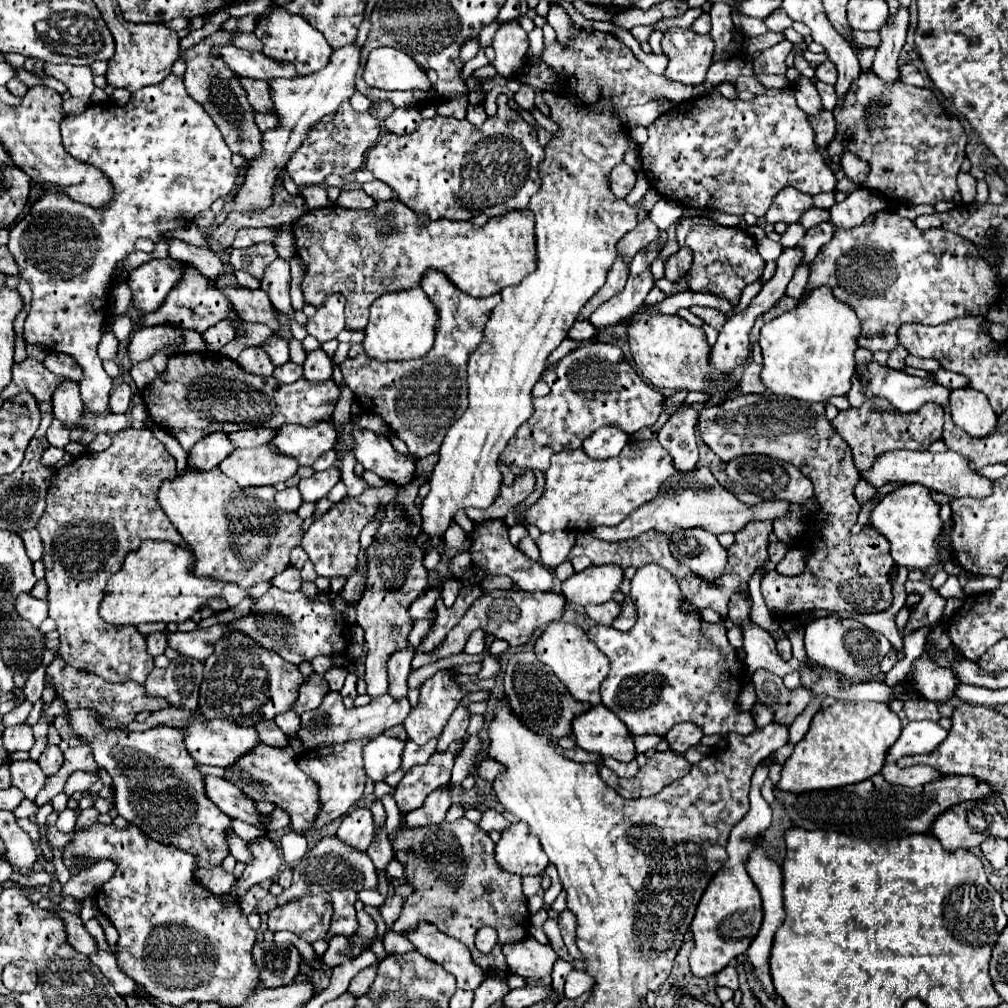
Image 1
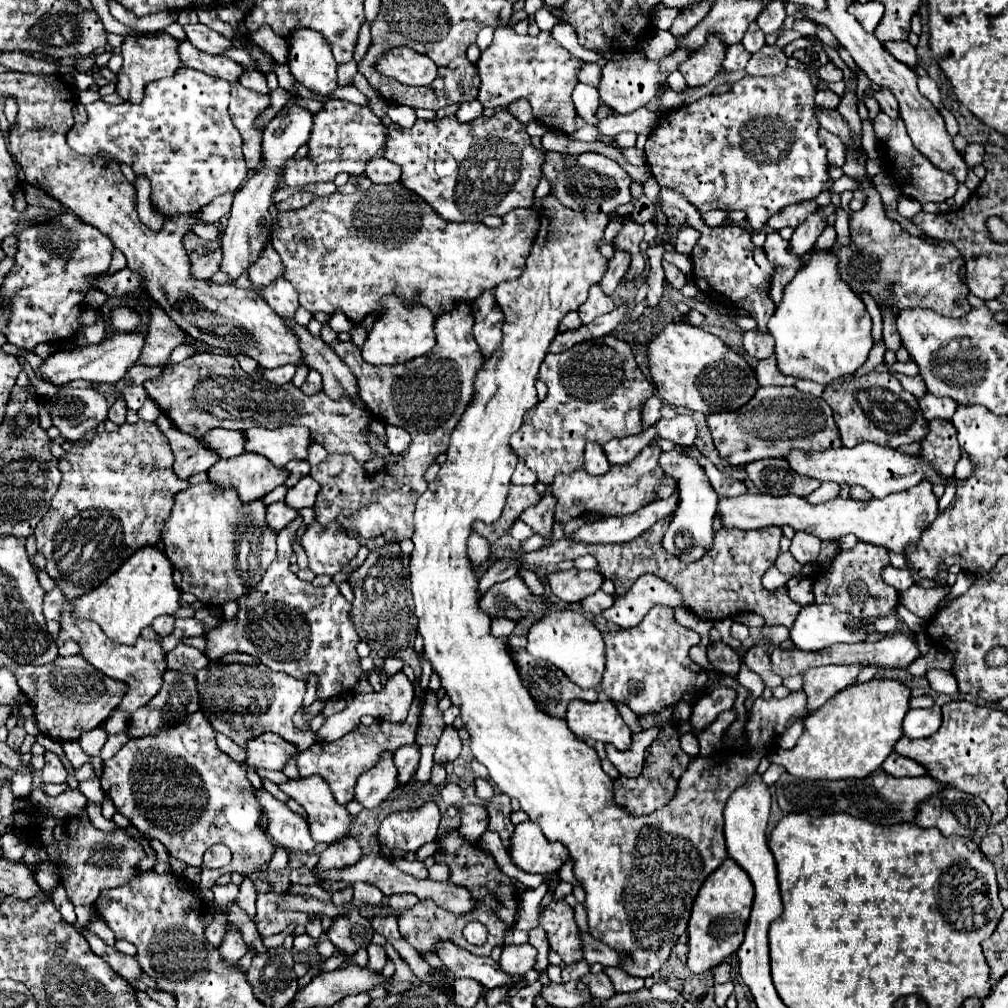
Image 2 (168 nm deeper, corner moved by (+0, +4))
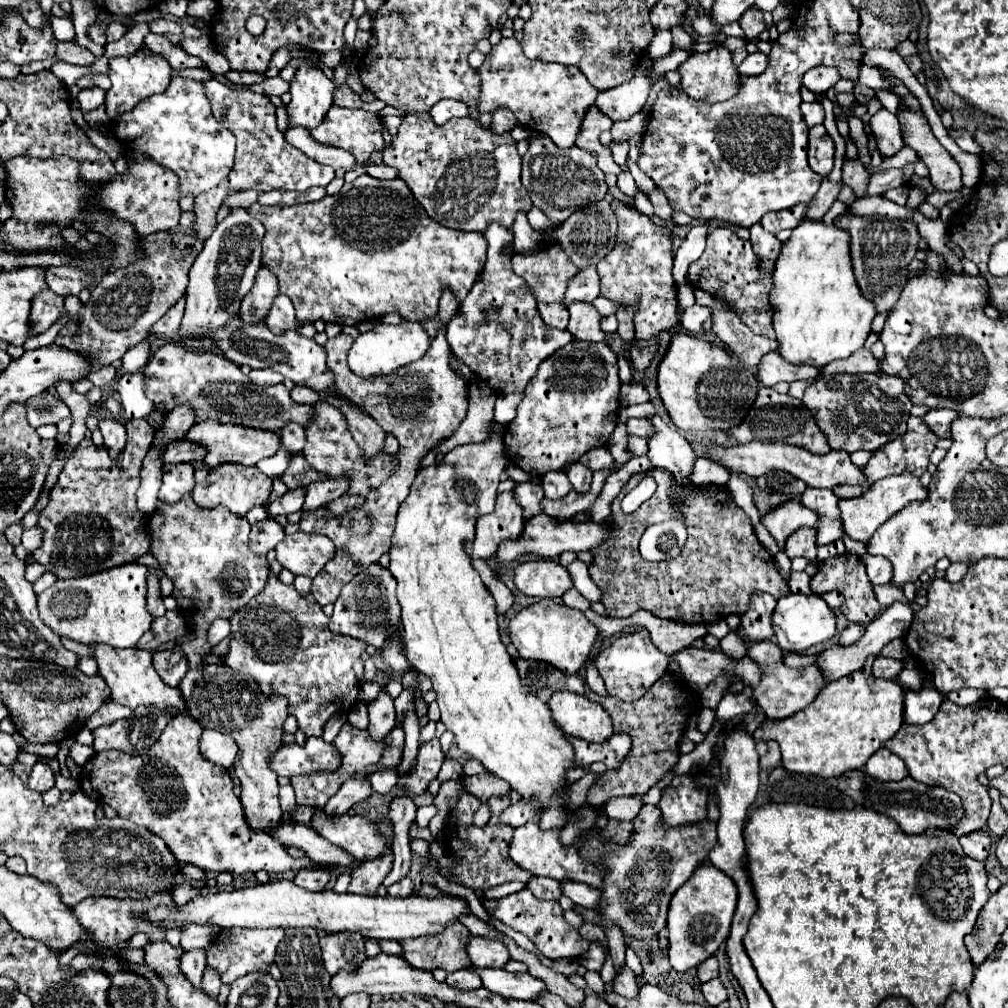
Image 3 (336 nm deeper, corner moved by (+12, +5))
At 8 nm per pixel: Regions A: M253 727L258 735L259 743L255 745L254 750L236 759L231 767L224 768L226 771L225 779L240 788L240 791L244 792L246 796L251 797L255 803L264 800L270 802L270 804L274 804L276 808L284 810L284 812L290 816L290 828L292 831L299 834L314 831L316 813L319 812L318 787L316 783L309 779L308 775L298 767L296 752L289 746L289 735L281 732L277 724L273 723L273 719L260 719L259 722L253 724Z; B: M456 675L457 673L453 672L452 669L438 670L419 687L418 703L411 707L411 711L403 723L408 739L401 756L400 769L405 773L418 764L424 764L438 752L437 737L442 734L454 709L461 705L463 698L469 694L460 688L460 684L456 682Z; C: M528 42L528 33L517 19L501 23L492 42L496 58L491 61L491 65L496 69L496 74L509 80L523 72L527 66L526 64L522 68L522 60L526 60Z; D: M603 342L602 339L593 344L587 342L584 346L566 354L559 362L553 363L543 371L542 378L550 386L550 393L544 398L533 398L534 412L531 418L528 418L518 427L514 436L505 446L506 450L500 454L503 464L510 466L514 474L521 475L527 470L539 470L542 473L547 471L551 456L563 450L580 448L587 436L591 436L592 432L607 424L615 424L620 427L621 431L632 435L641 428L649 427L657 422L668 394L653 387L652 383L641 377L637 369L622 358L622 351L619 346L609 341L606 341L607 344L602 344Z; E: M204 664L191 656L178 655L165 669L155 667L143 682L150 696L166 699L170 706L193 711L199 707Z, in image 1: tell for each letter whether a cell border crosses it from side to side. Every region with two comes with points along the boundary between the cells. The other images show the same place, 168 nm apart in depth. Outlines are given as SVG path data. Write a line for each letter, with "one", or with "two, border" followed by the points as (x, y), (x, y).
A: two, border (259, 741), (276, 747), (288, 746)
B: two, border (408, 739), (419, 744), (426, 743), (431, 738), (436, 739)
C: one
D: one
E: one

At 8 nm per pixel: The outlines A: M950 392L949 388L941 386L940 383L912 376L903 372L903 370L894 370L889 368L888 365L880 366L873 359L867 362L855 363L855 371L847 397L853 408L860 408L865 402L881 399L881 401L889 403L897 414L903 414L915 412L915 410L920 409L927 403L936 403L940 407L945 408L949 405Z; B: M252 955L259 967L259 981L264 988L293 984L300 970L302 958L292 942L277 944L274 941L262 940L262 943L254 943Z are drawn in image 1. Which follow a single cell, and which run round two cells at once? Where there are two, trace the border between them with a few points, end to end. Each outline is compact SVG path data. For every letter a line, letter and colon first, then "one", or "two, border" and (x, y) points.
A: one
B: one

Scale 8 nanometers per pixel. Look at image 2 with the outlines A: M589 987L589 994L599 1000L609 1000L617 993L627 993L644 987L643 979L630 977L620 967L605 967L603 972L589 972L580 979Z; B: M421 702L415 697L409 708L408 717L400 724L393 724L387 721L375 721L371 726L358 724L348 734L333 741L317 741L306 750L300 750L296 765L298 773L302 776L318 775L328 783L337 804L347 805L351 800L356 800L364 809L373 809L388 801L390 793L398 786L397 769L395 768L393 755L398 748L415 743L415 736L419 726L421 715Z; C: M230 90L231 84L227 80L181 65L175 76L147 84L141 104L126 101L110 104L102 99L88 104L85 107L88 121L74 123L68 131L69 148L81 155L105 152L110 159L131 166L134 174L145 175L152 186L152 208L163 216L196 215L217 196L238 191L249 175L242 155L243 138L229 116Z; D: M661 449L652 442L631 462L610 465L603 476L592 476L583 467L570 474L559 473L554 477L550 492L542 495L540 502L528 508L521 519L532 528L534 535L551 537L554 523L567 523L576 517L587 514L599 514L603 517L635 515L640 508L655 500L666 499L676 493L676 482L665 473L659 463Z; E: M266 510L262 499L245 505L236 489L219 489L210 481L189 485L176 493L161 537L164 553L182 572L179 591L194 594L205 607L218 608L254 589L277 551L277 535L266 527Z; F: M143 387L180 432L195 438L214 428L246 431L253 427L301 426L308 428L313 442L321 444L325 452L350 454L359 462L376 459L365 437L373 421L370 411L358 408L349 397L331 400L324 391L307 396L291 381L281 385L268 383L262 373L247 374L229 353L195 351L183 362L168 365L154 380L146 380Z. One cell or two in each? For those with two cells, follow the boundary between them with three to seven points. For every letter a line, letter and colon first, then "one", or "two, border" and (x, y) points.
A: two, border (603, 970), (611, 981), (616, 993)
B: two, border (392, 755), (386, 752), (373, 766), (365, 770), (357, 778), (353, 789), (353, 798)
C: one
D: two, border (551, 492), (556, 501), (552, 511), (552, 517), (556, 521)
E: one
F: one

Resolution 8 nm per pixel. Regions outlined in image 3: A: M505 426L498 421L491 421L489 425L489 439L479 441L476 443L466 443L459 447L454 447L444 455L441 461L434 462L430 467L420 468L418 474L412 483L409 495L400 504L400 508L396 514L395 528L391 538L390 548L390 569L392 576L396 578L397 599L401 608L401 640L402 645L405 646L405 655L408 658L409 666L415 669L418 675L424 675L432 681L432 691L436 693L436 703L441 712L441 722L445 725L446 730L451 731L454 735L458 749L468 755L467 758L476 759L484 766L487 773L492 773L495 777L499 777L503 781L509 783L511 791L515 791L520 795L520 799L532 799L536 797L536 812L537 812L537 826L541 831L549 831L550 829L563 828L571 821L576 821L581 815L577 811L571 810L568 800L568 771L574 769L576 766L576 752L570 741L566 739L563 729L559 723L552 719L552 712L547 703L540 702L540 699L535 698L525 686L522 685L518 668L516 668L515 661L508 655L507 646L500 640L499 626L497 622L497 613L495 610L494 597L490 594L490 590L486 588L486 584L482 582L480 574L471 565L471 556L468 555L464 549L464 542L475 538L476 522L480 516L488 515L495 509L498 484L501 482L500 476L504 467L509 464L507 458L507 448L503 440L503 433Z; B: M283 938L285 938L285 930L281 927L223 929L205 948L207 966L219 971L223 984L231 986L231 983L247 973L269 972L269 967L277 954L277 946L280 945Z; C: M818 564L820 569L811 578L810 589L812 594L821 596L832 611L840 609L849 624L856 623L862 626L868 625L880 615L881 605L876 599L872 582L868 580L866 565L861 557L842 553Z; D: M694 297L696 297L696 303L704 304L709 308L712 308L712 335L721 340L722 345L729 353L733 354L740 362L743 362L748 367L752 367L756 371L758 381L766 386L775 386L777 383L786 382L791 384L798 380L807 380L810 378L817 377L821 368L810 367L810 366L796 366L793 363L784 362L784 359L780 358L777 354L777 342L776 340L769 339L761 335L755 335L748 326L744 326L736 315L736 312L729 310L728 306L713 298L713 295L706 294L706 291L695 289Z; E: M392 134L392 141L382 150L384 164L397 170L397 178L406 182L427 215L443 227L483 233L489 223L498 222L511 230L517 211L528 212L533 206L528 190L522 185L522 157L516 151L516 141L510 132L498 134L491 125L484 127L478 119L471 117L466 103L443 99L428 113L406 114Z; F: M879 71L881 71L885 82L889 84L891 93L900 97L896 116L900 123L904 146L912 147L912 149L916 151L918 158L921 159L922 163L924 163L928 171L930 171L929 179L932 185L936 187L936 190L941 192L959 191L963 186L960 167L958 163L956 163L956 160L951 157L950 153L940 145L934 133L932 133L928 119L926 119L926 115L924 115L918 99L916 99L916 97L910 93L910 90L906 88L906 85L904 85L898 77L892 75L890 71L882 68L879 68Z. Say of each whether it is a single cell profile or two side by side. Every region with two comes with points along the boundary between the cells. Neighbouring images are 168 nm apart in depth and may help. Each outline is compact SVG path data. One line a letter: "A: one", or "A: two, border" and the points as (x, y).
A: one
B: one
C: two, border (821, 596), (825, 592), (837, 590), (843, 596), (843, 602), (839, 608)
D: two, border (776, 352), (766, 352), (760, 358), (755, 370)
E: two, border (429, 113), (437, 124), (442, 124), (452, 117), (470, 116)
F: one

